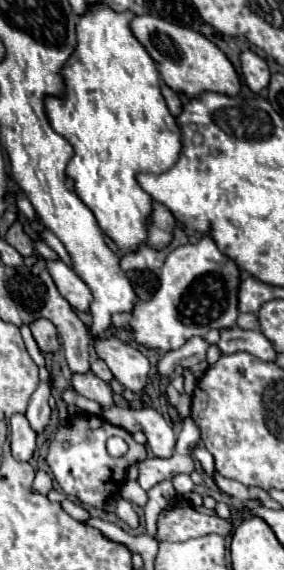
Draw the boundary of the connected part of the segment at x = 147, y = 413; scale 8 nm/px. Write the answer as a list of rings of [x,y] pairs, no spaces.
[[[153,407],[141,409],[125,409],[123,413],[109,413],[105,417],[109,423],[127,429],[129,433],[143,431],[147,437],[147,445],[155,453],[155,457],[167,459],[175,451],[175,429],[167,425],[167,421]]]

